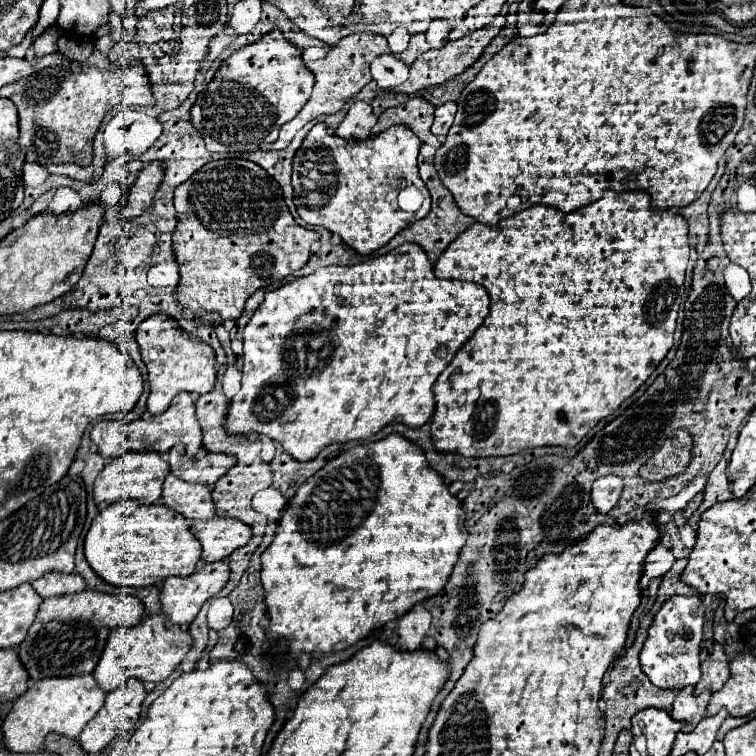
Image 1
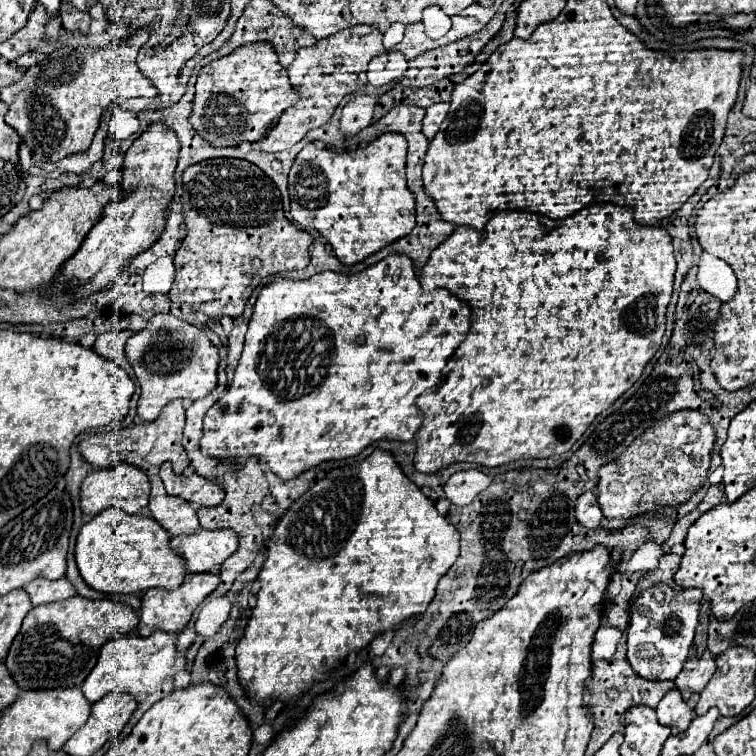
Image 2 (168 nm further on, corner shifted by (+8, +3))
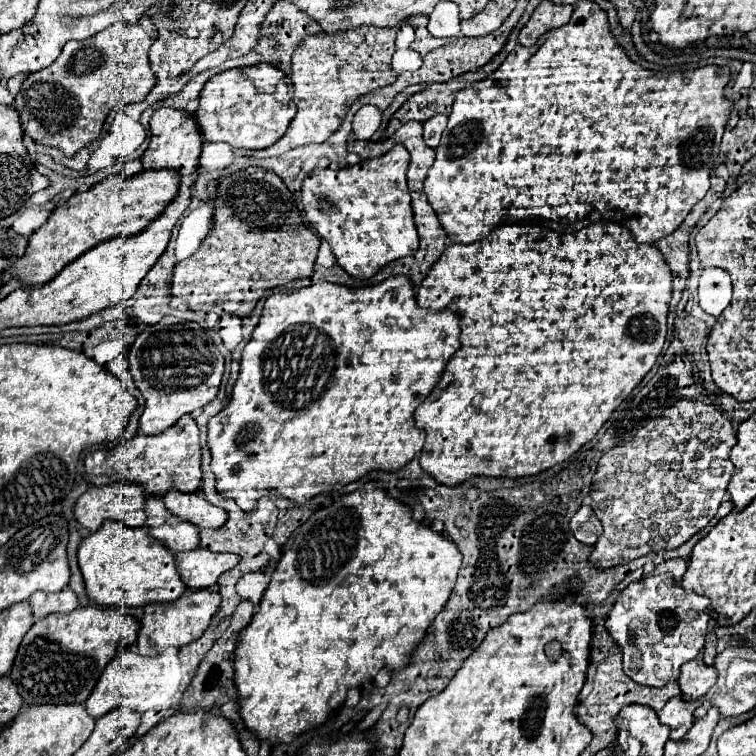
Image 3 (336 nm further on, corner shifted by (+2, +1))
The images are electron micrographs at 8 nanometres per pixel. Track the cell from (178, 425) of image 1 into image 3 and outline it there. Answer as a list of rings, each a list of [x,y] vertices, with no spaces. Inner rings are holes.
[[[190,414],[182,416],[174,426],[166,428],[160,434],[138,434],[116,448],[100,448],[88,452],[84,458],[84,468],[86,480],[98,486],[114,482],[142,482],[146,484],[148,494],[164,496],[170,488],[176,488],[180,492],[196,492],[202,478],[198,426]]]

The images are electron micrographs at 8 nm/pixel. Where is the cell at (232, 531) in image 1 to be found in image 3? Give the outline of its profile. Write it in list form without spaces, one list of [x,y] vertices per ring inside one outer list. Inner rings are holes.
[[[206,548],[182,550],[176,554],[178,574],[188,588],[210,588],[216,584],[218,576],[226,570],[238,566],[238,554],[228,552],[210,552]]]

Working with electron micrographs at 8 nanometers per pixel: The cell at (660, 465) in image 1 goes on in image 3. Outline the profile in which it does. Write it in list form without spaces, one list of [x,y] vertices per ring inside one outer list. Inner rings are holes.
[[[680,400],[678,404],[670,406],[660,418],[654,418],[646,426],[642,426],[628,442],[606,452],[598,462],[598,470],[590,486],[592,508],[604,526],[604,532],[594,544],[592,560],[602,568],[610,568],[648,552],[678,548],[692,534],[702,530],[716,514],[722,502],[722,494],[732,476],[730,450],[734,444],[734,428],[718,408],[698,400]]]

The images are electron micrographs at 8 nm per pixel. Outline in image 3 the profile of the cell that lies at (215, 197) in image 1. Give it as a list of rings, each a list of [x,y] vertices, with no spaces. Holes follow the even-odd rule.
[[[236,170],[224,174],[216,180],[216,190],[218,196],[212,200],[214,226],[202,240],[200,250],[174,266],[172,296],[186,298],[190,310],[248,316],[266,290],[278,288],[296,278],[312,276],[320,238],[304,226],[290,190],[270,170]]]

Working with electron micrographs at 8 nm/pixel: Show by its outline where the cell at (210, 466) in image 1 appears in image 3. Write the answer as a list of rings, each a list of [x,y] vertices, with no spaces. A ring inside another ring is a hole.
[[[170,490],[164,496],[164,502],[166,502],[166,508],[172,514],[180,516],[182,520],[194,522],[200,528],[224,526],[224,522],[228,518],[228,512],[224,508],[220,508],[220,506],[210,504],[202,496],[202,492],[186,494],[186,492],[180,492],[180,490]]]

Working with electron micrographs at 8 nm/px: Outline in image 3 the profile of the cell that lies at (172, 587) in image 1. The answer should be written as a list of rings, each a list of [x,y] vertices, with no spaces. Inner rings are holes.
[[[212,588],[192,590],[188,594],[182,594],[174,602],[154,602],[154,604],[144,606],[136,650],[144,656],[154,656],[168,646],[180,648],[180,646],[190,644],[192,640],[200,638],[202,632],[208,628],[210,618],[218,610],[218,606],[220,606],[220,594]]]

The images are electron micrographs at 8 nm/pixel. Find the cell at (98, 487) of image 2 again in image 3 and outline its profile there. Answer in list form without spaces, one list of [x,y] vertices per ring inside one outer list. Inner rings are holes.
[[[106,484],[106,486],[90,486],[76,502],[74,506],[74,514],[76,514],[76,520],[88,528],[90,532],[96,532],[100,526],[102,526],[102,520],[106,518],[116,518],[120,520],[124,526],[130,526],[130,528],[138,528],[138,526],[144,526],[146,522],[146,510],[144,510],[144,500],[146,500],[146,488],[140,486],[140,484]]]

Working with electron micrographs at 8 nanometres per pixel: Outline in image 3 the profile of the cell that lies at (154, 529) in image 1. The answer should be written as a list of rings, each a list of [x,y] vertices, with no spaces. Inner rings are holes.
[[[106,520],[100,530],[92,532],[80,542],[78,566],[84,576],[88,598],[100,606],[144,606],[150,602],[172,602],[186,592],[186,586],[176,572],[174,554],[162,542],[150,538],[150,530],[146,526],[126,528],[118,520]]]

